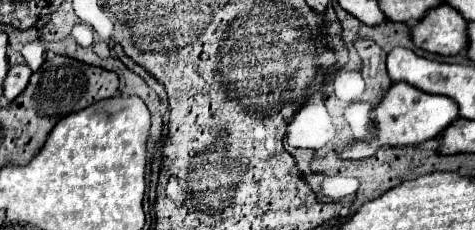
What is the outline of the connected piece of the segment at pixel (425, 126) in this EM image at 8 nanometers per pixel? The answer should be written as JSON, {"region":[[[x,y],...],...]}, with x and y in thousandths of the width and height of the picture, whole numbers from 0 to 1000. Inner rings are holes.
{"region":[[[853,352],[827,361],[819,396],[806,413],[806,430],[789,457],[785,483],[789,500],[785,500],[781,596],[752,604],[739,630],[731,630],[731,648],[714,674],[718,691],[773,691],[806,630],[823,630],[823,639],[878,630],[899,604],[916,604],[933,578],[941,543],[949,543],[949,526],[966,509],[966,465],[949,422],[891,404],[886,387],[874,387],[869,370],[857,370]]]}

